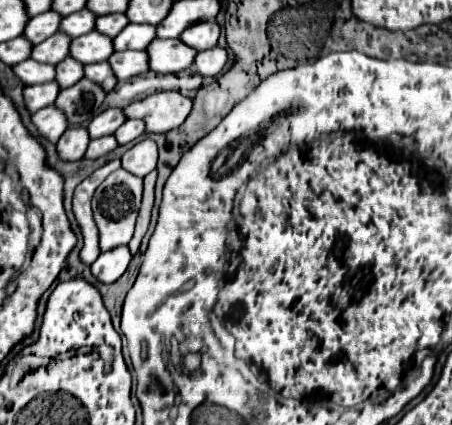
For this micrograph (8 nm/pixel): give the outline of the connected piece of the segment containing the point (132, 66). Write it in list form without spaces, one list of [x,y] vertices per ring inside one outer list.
[[[118,51],[110,59],[112,69],[118,81],[126,81],[130,77],[148,73],[148,53],[146,51]]]

